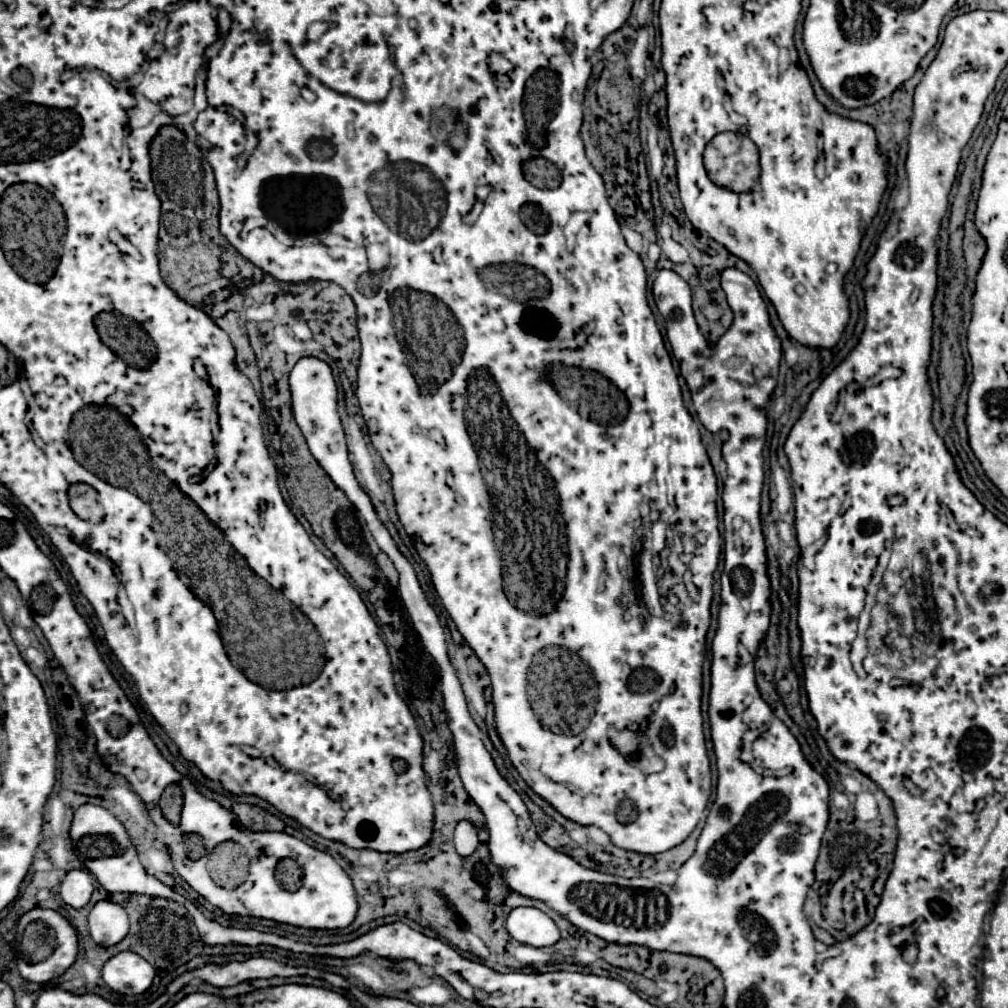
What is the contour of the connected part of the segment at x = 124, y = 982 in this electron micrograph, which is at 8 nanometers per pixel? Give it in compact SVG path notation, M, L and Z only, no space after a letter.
M131 951L117 953L103 967L105 985L119 995L141 995L153 985L153 979L153 965Z

